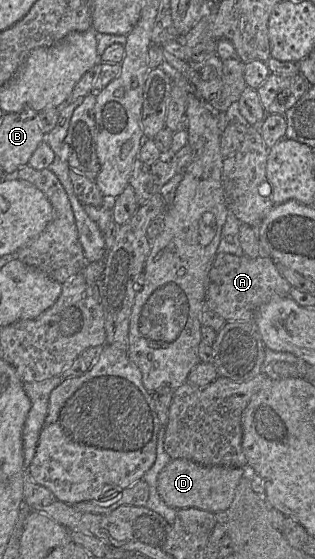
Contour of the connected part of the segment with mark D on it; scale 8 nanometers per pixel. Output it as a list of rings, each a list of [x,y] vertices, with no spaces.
[[[174,459],[160,472],[157,491],[164,503],[176,510],[197,508],[225,512],[231,505],[240,479],[247,474],[246,467],[202,466],[187,459]]]

